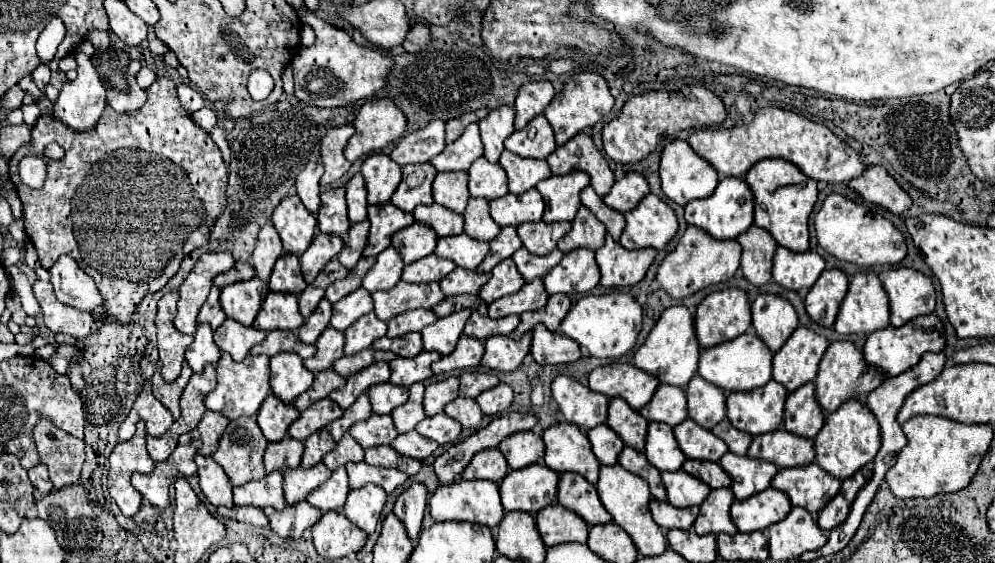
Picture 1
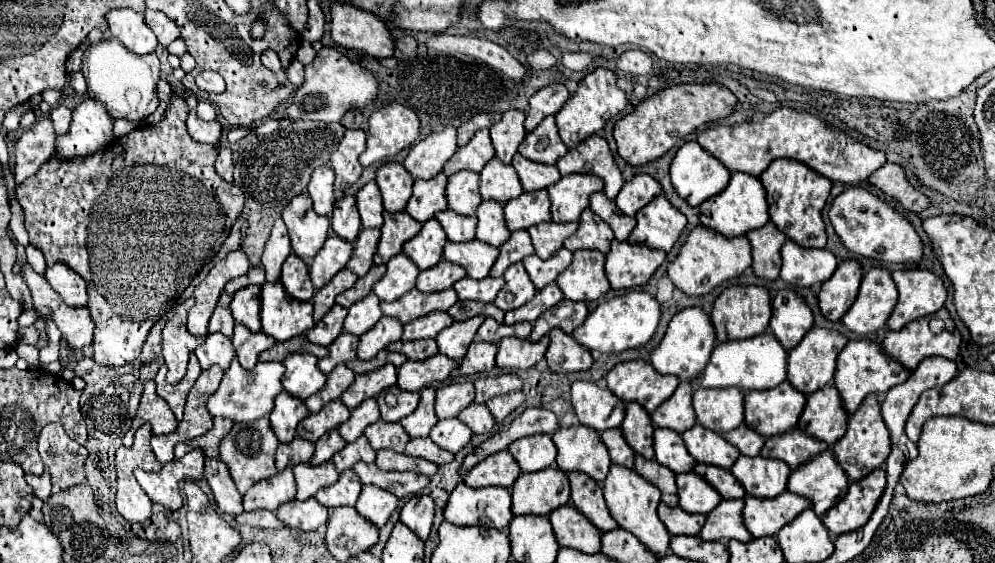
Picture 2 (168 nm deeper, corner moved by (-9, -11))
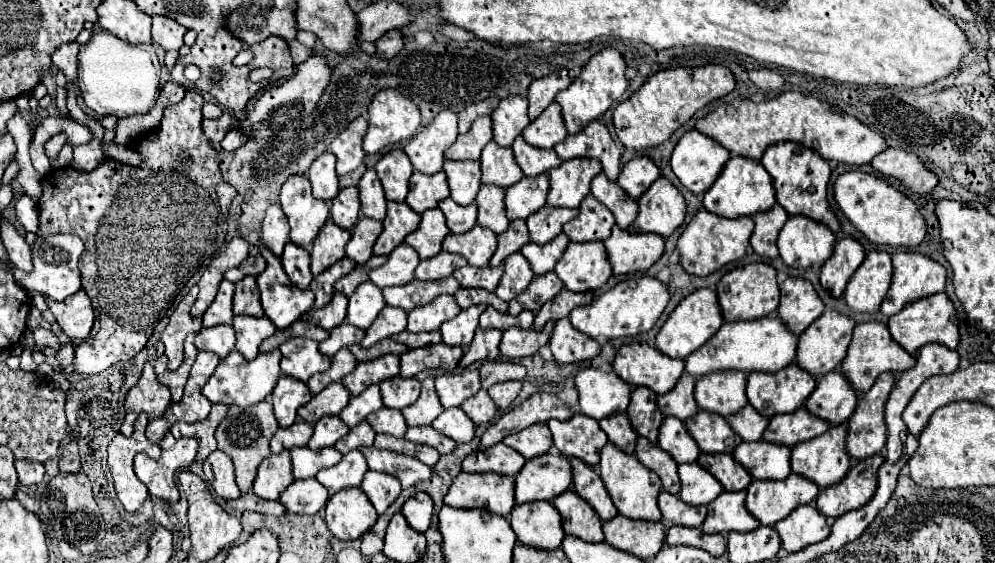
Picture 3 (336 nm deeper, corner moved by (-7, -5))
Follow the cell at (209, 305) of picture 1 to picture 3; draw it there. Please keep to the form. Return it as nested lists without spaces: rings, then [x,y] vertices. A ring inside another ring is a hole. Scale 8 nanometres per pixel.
[[[222,280],[214,302],[208,306],[208,310],[202,316],[202,324],[206,328],[220,326],[220,324],[232,324],[232,318],[234,318],[232,296],[234,296],[234,284],[228,280]]]

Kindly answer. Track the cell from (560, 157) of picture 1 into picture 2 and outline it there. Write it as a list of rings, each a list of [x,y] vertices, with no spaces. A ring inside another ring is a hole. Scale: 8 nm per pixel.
[[[596,134],[586,138],[576,148],[568,150],[568,154],[562,156],[556,162],[556,166],[562,176],[574,174],[574,172],[588,172],[588,174],[600,176],[606,186],[604,192],[612,200],[616,198],[616,194],[620,192],[620,188],[624,184],[620,168],[616,166],[616,160],[608,148],[608,142]]]

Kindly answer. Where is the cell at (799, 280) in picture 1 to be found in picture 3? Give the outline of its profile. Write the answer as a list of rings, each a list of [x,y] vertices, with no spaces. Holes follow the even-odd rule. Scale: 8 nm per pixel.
[[[802,216],[788,218],[778,236],[780,258],[792,268],[812,268],[814,264],[822,266],[832,256],[834,242],[834,232]]]

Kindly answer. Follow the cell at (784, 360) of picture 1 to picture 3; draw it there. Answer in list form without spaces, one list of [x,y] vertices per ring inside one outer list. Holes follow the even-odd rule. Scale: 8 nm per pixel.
[[[826,310],[820,318],[816,318],[798,338],[798,350],[796,350],[796,364],[812,374],[812,378],[820,380],[824,374],[836,370],[836,366],[842,362],[846,356],[846,348],[850,344],[854,330],[854,322],[836,310]]]

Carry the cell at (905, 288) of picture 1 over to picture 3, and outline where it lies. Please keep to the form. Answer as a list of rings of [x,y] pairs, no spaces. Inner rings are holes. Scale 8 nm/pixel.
[[[894,252],[892,264],[894,276],[880,308],[882,314],[894,316],[910,302],[944,292],[946,270],[932,258],[918,252]]]

